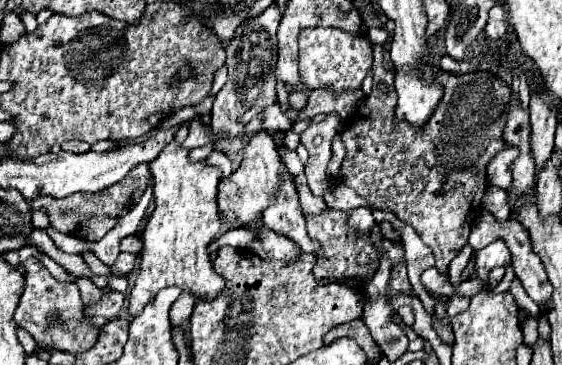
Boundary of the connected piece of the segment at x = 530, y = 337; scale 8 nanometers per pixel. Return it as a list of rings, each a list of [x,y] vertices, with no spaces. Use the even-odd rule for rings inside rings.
[[[523,313],[521,315],[521,321],[523,321],[523,325],[521,325],[521,329],[523,329],[523,341],[525,341],[525,345],[529,345],[531,349],[535,347],[535,343],[537,343],[537,323],[535,323],[535,319],[529,315],[529,313]]]

